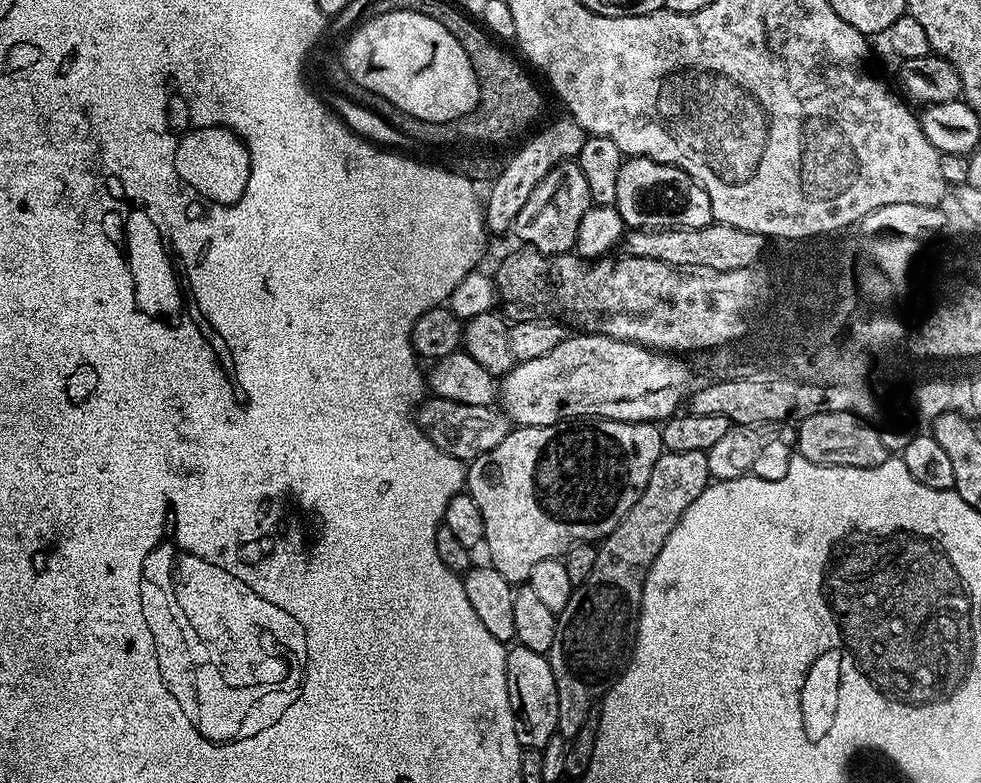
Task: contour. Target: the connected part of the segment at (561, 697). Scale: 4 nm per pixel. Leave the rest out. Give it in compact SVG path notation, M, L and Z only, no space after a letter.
M698 450L661 452L658 462L654 462L654 470L650 470L650 482L646 482L646 490L642 490L642 498L638 498L638 502L634 502L634 506L630 506L626 518L622 518L622 522L618 522L618 526L615 530L604 537L603 540L599 541L598 547L596 548L594 570L590 570L590 578L586 578L584 584L573 587L572 593L570 594L570 602L566 602L566 606L559 612L556 618L554 646L550 646L550 650L546 654L550 662L550 670L554 670L554 686L558 686L558 726L556 730L561 736L571 738L574 734L578 734L578 730L582 730L582 722L586 722L586 714L590 714L590 710L599 705L600 701L604 698L604 693L611 688L617 676L628 667L628 661L636 643L636 620L640 617L640 599L642 598L642 590L646 582L646 574L650 570L654 558L658 558L658 550L662 550L666 538L670 538L670 534L676 531L678 522L684 517L686 510L703 494L704 489L708 487L709 483L710 477L708 475L707 452L699 452Z

